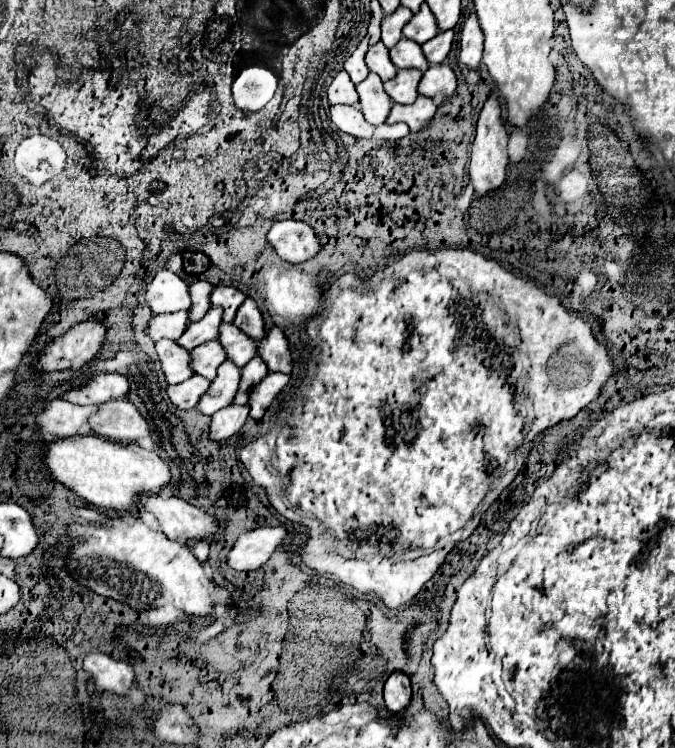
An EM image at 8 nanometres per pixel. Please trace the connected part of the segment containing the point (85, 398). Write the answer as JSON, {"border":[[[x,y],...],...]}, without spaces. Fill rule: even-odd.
{"border":[[[96,374],[88,382],[68,392],[62,392],[60,398],[72,404],[104,404],[114,398],[124,398],[130,390],[130,380],[120,374]]]}

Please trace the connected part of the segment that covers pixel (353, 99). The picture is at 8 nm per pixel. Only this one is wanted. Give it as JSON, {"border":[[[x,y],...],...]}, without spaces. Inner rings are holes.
{"border":[[[344,70],[338,72],[332,84],[328,86],[328,102],[330,104],[356,104],[358,102],[356,86],[352,84],[352,80],[348,78]]]}

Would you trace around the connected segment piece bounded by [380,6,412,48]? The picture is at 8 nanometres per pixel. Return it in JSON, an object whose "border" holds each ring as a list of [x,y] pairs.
{"border":[[[400,6],[400,10],[396,10],[394,14],[382,18],[382,24],[380,24],[382,38],[380,40],[382,40],[382,44],[386,48],[396,46],[396,42],[402,38],[402,28],[410,18],[412,18],[412,12],[408,8],[404,8],[404,6]]]}

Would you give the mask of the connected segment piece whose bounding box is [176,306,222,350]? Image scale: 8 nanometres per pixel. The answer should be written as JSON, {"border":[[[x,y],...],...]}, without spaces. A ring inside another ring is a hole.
{"border":[[[210,306],[208,314],[204,314],[200,322],[192,322],[188,330],[184,330],[184,334],[176,340],[176,344],[184,346],[186,350],[192,350],[208,340],[216,340],[220,322],[222,322],[222,310],[218,306]]]}

